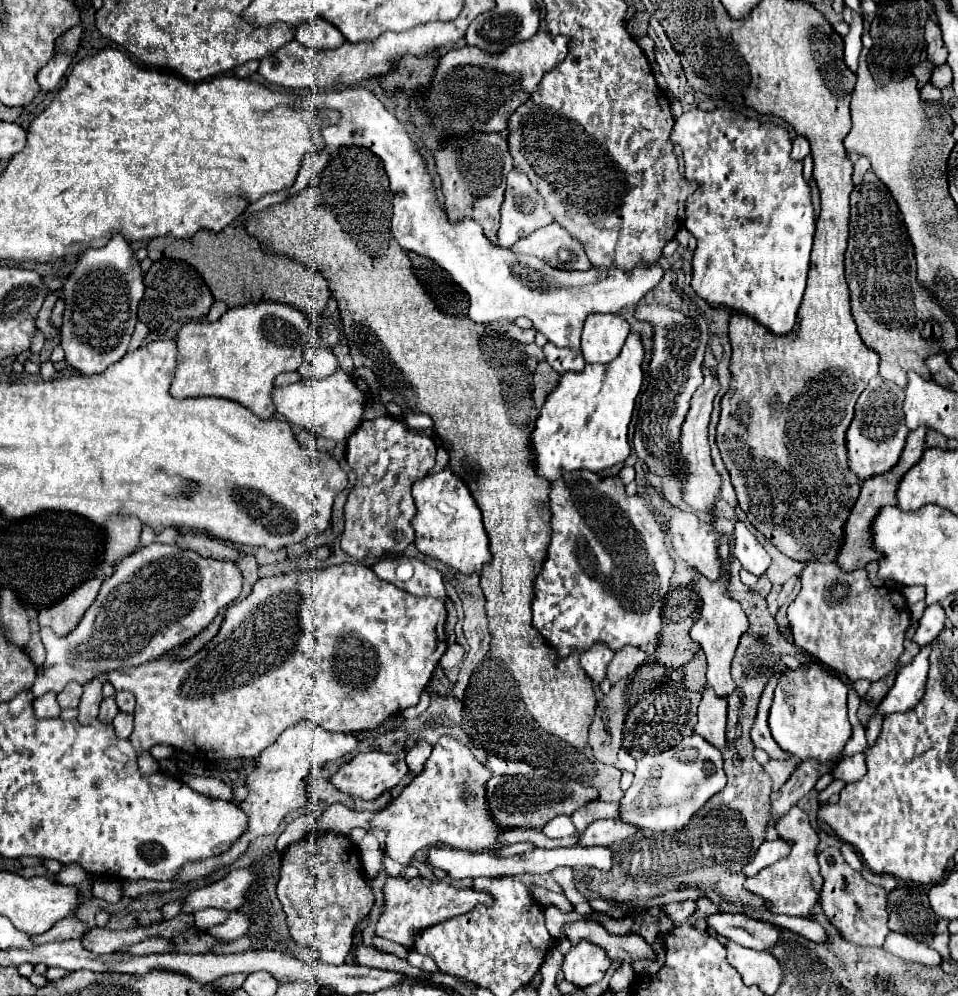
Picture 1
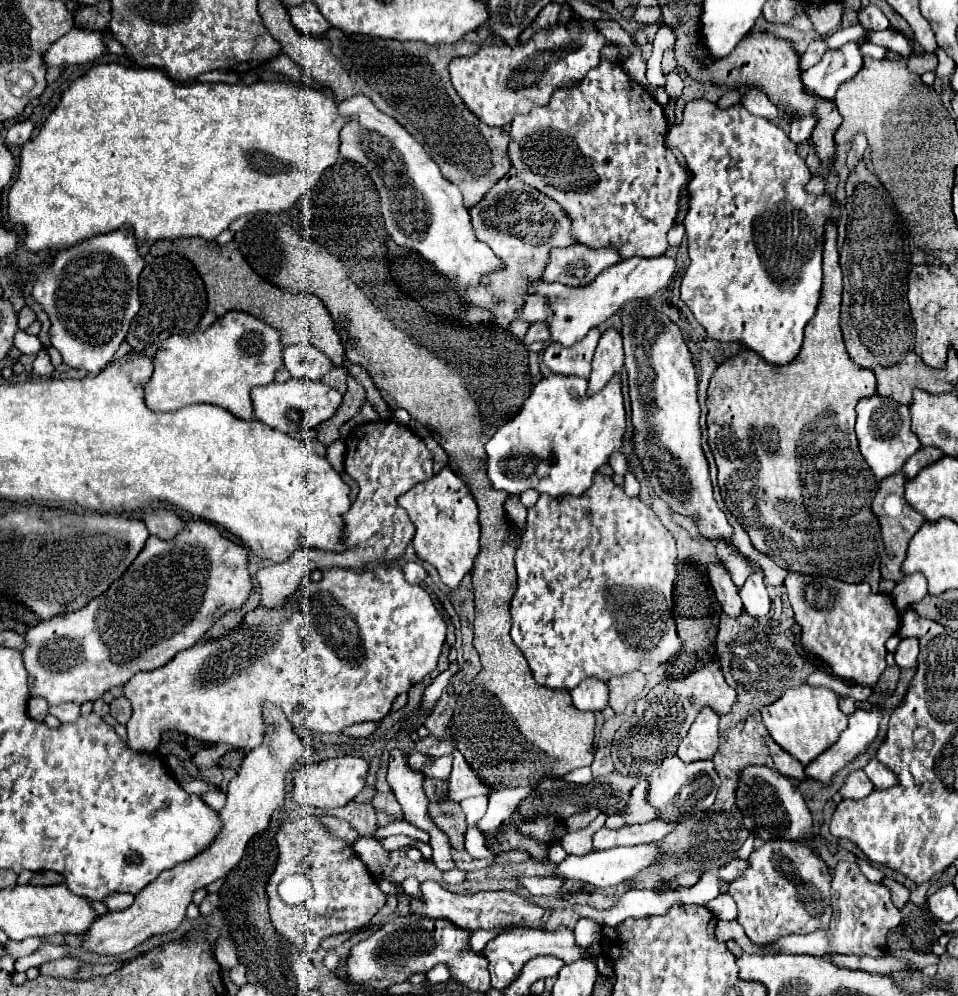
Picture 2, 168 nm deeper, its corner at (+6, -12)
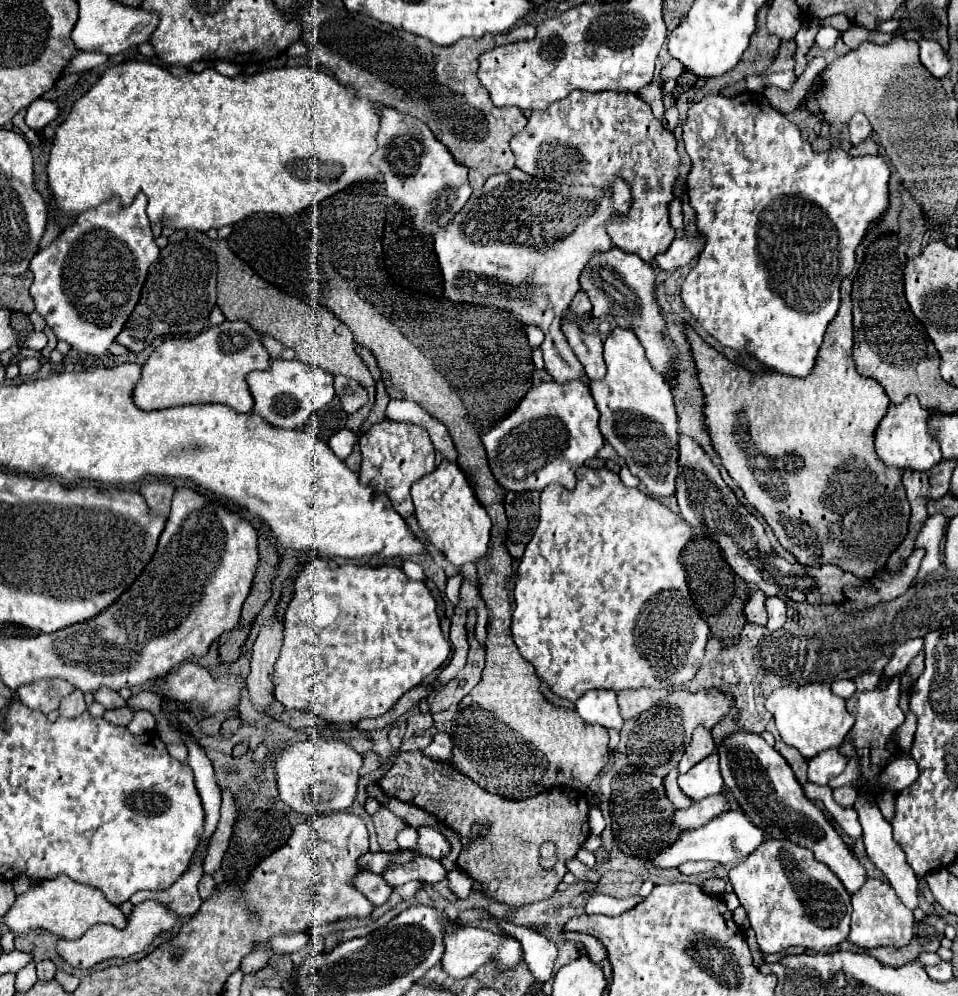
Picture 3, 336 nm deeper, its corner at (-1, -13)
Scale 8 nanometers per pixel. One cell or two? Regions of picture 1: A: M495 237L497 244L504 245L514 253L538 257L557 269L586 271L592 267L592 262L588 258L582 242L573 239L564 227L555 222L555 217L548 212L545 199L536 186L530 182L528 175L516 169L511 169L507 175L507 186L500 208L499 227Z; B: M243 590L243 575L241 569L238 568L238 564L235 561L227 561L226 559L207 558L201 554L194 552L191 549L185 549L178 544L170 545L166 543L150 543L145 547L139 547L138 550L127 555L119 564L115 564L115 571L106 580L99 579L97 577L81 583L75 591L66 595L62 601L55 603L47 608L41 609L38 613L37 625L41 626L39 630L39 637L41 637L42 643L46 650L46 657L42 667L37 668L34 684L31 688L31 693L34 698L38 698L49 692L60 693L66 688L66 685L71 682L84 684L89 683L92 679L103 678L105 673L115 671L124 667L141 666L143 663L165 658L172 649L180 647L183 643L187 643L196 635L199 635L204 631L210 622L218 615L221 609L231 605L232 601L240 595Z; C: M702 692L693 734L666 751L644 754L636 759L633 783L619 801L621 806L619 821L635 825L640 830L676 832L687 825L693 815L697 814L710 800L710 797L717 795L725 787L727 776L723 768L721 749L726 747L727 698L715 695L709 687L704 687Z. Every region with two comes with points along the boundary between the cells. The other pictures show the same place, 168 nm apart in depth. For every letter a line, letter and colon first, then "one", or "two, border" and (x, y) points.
A: two, border (555, 222), (551, 222), (531, 232), (519, 239), (510, 248)
B: two, border (103, 580), (93, 601), (73, 628), (66, 634), (59, 635), (49, 626), (41, 626)
C: two, border (693, 734), (699, 734), (720, 750)

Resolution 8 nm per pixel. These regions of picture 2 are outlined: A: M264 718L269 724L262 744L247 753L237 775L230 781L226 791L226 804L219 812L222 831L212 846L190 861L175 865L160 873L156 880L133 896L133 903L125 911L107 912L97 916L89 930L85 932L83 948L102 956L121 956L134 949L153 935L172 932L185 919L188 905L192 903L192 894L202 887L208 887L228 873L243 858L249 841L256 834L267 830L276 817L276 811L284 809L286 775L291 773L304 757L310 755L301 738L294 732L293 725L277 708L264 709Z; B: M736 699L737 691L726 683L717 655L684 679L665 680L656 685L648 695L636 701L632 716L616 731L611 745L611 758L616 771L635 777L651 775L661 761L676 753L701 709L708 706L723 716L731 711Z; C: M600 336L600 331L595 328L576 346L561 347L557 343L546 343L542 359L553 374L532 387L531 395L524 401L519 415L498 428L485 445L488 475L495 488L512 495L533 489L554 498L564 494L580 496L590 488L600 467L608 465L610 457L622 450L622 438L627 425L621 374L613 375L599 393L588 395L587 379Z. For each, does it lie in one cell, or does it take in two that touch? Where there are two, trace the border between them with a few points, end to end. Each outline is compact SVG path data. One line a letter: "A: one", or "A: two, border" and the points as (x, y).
A: one
B: one
C: two, border (553, 374), (581, 376), (586, 380)

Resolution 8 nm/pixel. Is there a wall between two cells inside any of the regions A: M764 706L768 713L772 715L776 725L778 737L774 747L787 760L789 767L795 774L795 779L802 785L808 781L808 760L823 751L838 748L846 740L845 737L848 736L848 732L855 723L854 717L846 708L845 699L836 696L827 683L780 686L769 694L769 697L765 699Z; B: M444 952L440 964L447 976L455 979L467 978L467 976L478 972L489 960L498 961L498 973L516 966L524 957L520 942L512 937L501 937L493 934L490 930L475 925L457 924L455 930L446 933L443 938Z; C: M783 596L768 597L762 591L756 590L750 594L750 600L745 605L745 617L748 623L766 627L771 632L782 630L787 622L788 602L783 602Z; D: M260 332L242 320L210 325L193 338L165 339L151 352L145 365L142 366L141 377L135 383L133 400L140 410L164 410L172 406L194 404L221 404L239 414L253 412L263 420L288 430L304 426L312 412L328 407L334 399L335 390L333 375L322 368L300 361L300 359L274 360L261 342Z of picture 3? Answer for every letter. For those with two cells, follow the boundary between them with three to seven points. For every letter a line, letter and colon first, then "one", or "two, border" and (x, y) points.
A: two, border (777, 737), (793, 746), (807, 760)
B: one
C: two, border (767, 596), (765, 601), (767, 612), (766, 626)
D: two, border (272, 359), (267, 364), (266, 369), (252, 370), (244, 378), (253, 400), (252, 411)

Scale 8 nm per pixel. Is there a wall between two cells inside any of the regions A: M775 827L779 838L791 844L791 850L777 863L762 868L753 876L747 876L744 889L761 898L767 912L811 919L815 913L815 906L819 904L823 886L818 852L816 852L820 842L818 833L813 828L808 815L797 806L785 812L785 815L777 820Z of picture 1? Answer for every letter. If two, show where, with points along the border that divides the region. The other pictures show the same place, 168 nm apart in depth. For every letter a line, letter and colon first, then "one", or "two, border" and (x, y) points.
A: one

